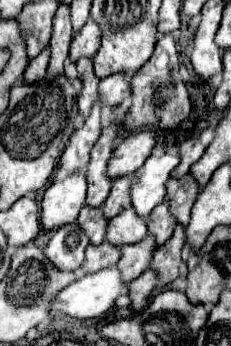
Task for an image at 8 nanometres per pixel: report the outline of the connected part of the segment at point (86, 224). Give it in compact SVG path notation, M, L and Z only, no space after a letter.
M85 206L85 208L79 212L77 224L79 224L81 230L89 236L89 242L91 242L93 246L97 246L99 242L103 242L107 220L105 220L105 216L101 214L101 208L89 210L89 208Z

